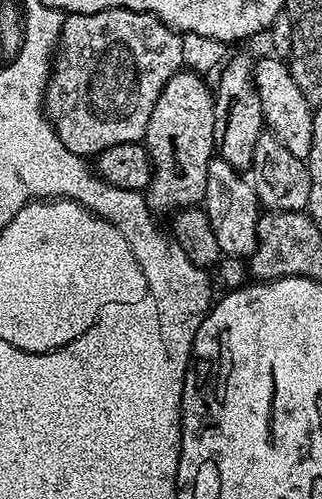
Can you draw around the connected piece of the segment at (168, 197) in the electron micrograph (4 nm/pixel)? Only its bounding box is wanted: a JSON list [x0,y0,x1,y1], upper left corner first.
[143,68,219,216]

